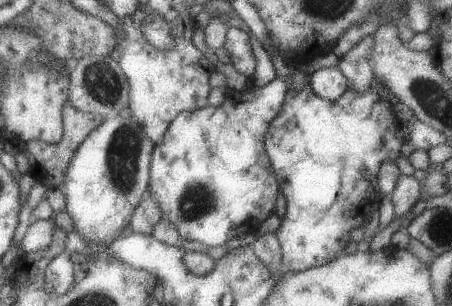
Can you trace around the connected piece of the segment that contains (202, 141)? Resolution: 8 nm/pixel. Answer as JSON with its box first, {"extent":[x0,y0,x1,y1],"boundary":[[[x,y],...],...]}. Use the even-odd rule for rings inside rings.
{"extent":[150,69,310,247],"boundary":[[[297,69],[291,78],[278,76],[260,88],[249,85],[239,93],[230,91],[221,106],[209,105],[201,110],[182,112],[171,123],[165,142],[154,150],[150,191],[157,200],[155,204],[161,208],[163,220],[174,224],[183,240],[197,240],[212,247],[223,246],[235,237],[251,239],[257,225],[275,213],[282,190],[270,164],[266,136],[271,123],[281,114],[287,94],[291,90],[303,90],[307,84],[310,84],[310,75]]]}

